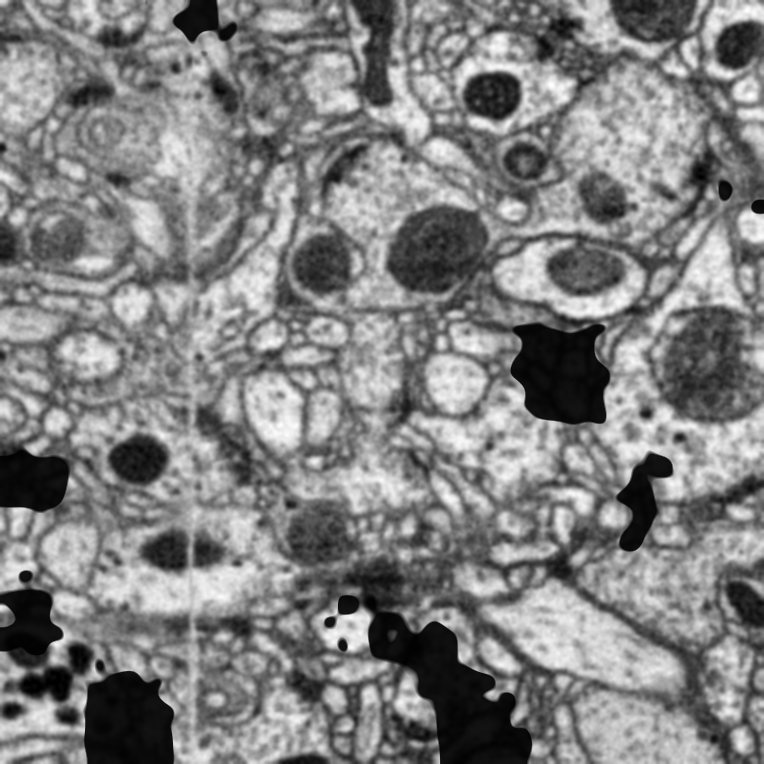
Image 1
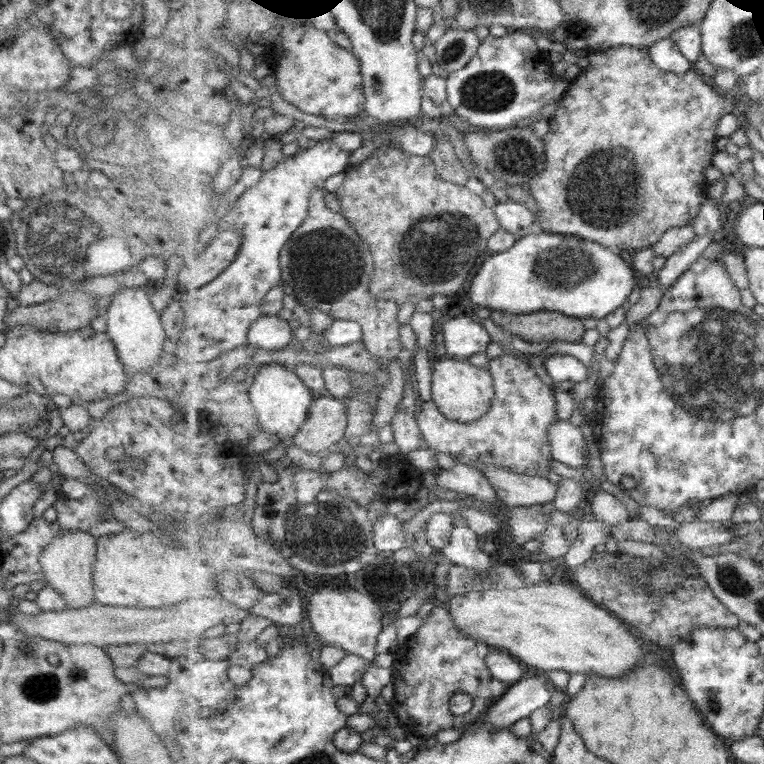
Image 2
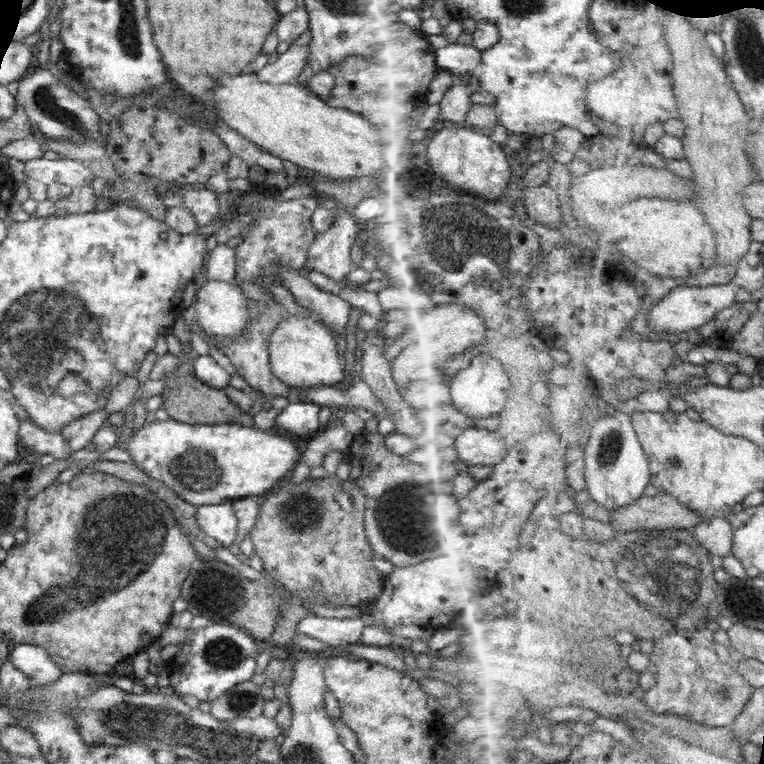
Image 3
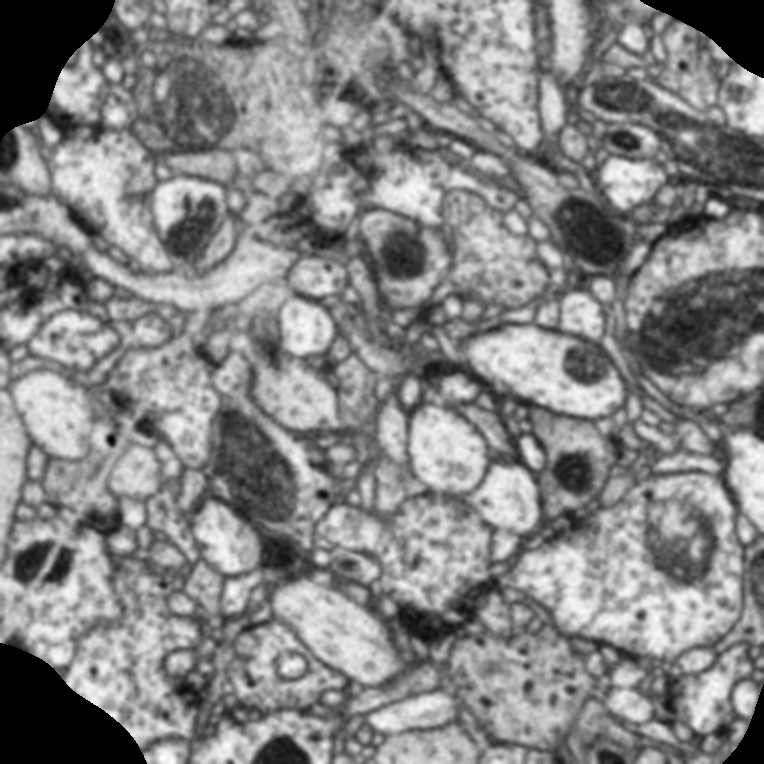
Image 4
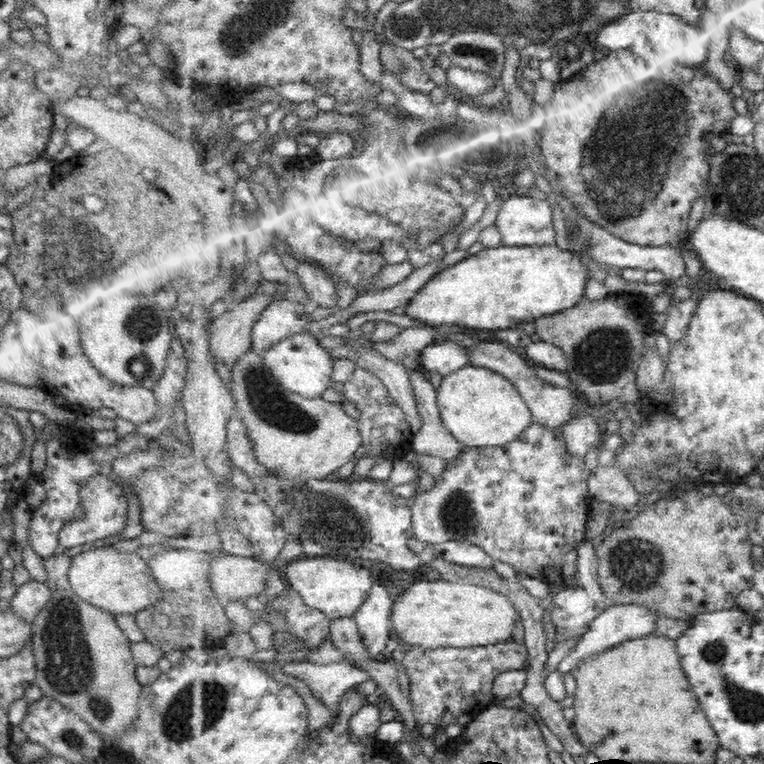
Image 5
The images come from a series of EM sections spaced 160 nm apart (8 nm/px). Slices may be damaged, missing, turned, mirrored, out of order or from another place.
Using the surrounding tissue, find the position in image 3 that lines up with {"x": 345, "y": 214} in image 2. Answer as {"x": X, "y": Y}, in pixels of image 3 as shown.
{"x": 385, "y": 563}

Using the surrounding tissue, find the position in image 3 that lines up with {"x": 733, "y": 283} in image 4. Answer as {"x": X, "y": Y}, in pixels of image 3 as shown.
{"x": 87, "y": 603}

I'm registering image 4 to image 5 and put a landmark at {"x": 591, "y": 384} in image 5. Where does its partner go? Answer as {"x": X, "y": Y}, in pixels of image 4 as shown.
{"x": 552, "y": 492}

